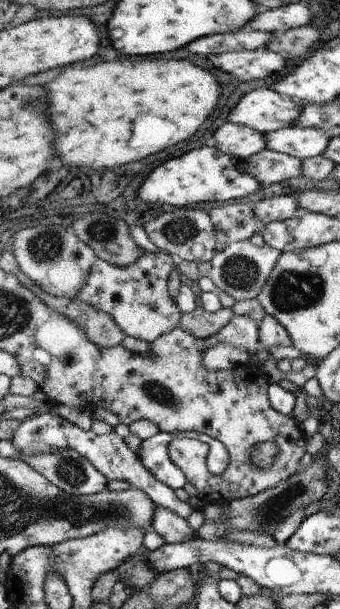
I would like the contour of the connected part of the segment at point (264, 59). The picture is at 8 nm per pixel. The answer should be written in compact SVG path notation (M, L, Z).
M267 48L243 50L210 55L209 63L216 71L225 71L237 81L259 81L279 73L285 67L285 58Z

